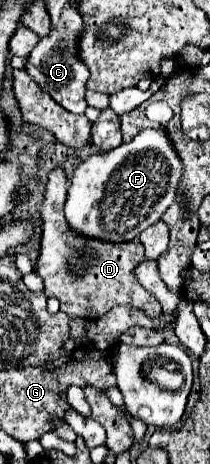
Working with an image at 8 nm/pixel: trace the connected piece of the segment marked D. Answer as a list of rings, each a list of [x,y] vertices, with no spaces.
[[[54,168],[50,172],[50,180],[46,186],[46,196],[42,204],[42,248],[36,264],[36,274],[44,280],[46,296],[56,296],[60,300],[60,310],[68,316],[80,318],[102,318],[110,308],[120,304],[130,304],[150,318],[158,318],[162,308],[156,298],[146,292],[134,276],[136,264],[140,264],[144,256],[144,246],[138,240],[128,244],[110,244],[100,240],[90,240],[76,236],[70,232],[64,218],[64,202],[66,202],[68,180],[62,168]]]

